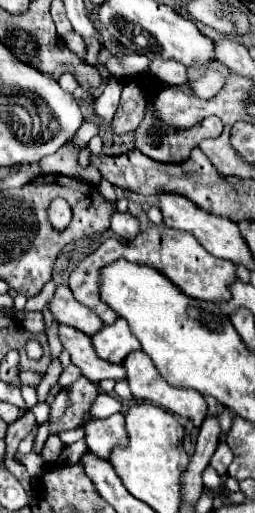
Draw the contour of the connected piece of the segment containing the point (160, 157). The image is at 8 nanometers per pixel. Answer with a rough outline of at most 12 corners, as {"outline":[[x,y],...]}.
{"outline":[[140,81],[146,117],[136,129],[136,149],[176,163],[206,137],[222,133],[218,117],[190,129],[172,129],[156,117],[158,87]]}

